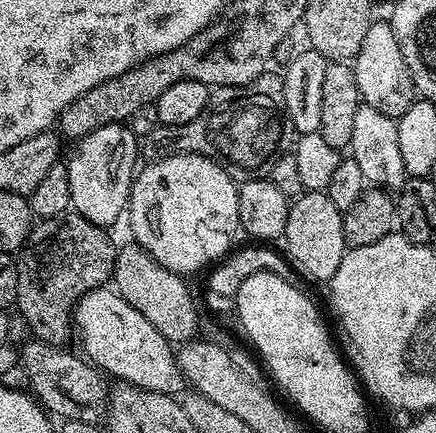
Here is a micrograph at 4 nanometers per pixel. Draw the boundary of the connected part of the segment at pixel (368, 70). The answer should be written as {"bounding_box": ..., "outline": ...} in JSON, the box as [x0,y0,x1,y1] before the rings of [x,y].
{"bounding_box":[351,19,415,119],"outline":[[[377,19],[367,27],[367,35],[351,64],[364,104],[375,107],[375,111],[383,111],[383,115],[394,119],[401,117],[403,111],[411,107],[415,100],[411,71],[407,71],[403,51],[399,51],[399,39],[395,39],[395,31],[389,26],[388,20]]]}

